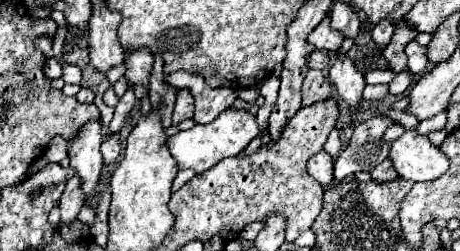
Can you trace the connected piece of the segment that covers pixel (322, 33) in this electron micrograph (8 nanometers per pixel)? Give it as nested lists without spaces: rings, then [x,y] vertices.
[[[326,16],[326,18],[312,30],[312,34],[308,36],[308,42],[314,44],[314,46],[320,48],[320,50],[338,50],[340,44],[342,44],[342,40],[344,40],[342,32],[338,32],[338,30],[332,32],[332,28],[330,28],[330,18],[328,18],[328,16]]]

